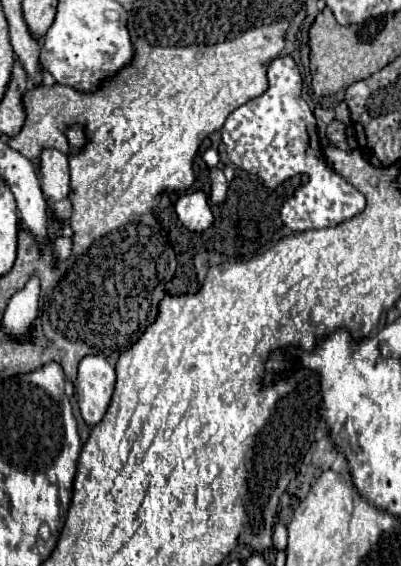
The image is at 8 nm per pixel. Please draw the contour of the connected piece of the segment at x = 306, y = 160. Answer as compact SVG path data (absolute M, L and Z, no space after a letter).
M274 60L268 66L268 90L262 96L252 98L244 106L236 108L222 126L222 142L226 144L228 158L238 168L258 174L264 184L265 179L288 179L300 174L310 176L308 184L300 186L288 198L288 202L284 204L282 212L280 212L282 222L294 232L338 226L340 222L358 216L366 206L366 198L326 164L326 160L320 152L320 140L316 134L316 118L314 118L312 110L308 108L308 104L300 98L300 90L302 90L302 78L300 78L300 72L298 72L294 60Z

